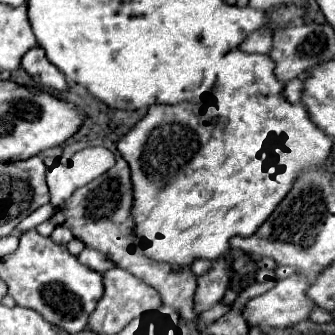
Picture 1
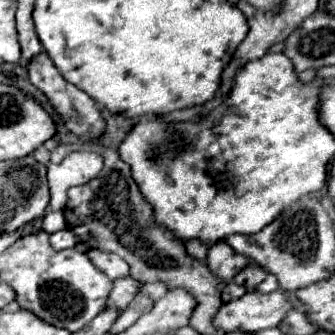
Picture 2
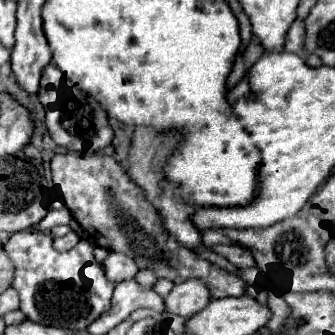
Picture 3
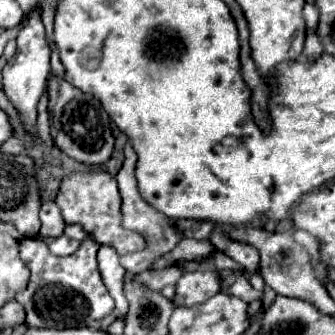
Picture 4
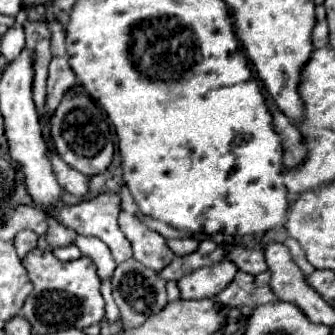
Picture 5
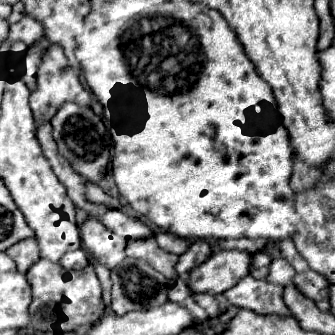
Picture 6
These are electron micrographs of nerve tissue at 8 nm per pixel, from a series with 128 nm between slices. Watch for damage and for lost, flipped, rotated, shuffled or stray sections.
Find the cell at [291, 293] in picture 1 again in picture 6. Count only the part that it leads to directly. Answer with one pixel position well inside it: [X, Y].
[168, 320]

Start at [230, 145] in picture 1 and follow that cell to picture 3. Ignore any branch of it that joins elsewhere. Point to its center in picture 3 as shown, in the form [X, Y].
[298, 115]

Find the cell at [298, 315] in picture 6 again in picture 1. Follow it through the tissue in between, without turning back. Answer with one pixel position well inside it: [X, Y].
[307, 232]

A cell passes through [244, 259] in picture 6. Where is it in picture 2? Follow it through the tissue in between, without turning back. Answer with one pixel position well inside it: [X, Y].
[174, 311]

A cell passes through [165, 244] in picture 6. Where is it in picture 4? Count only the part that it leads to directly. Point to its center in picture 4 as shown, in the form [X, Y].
[188, 250]

